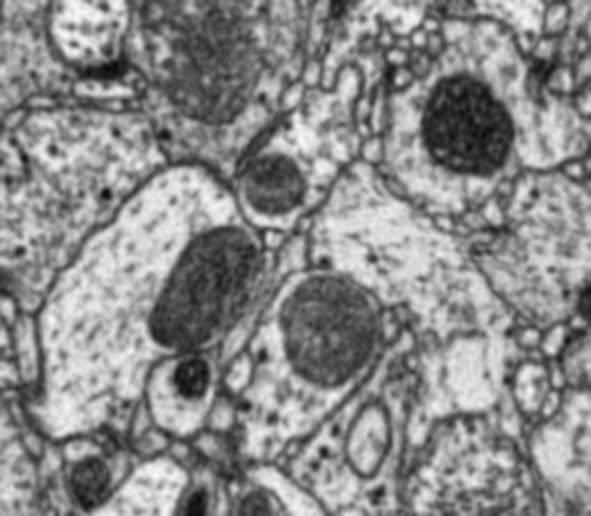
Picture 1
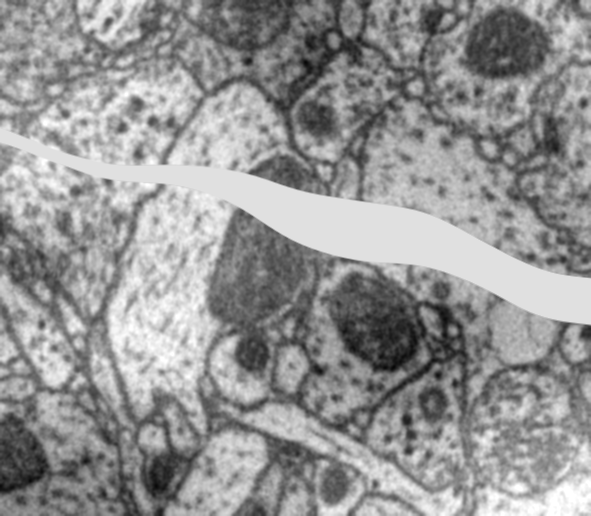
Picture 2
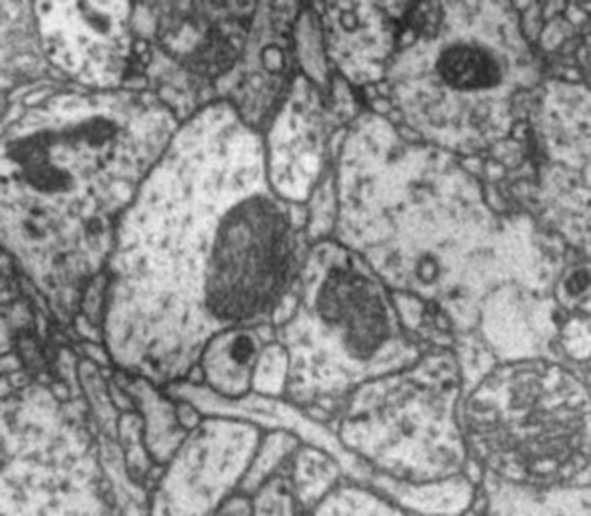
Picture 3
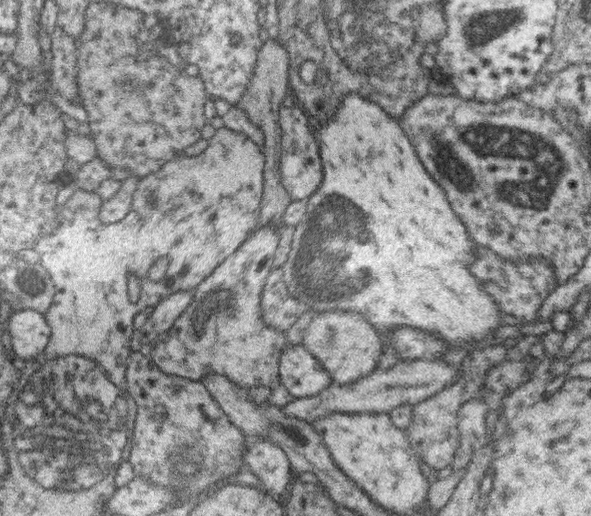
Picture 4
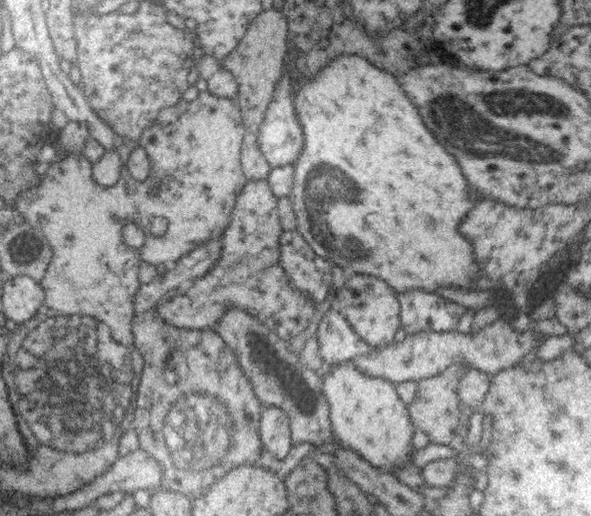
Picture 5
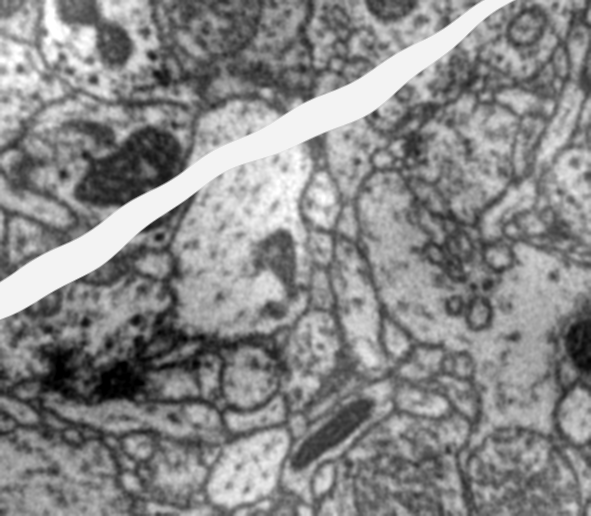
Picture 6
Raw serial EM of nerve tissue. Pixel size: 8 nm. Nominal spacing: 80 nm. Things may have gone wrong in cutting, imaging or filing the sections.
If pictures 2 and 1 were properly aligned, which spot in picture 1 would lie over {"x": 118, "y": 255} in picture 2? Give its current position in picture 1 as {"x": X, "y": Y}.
{"x": 65, "y": 275}

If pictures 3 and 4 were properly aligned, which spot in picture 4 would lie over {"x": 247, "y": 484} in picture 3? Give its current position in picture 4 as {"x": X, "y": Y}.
{"x": 345, "y": 487}

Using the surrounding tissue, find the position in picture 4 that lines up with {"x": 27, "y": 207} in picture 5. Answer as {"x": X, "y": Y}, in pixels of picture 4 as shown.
{"x": 31, "y": 245}

